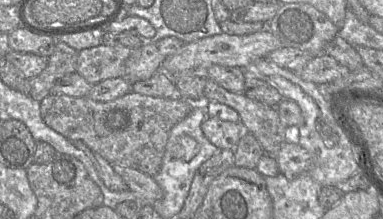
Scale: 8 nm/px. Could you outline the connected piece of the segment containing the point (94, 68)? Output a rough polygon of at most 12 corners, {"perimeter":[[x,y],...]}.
{"perimeter":[[134,48],[79,51],[76,72],[92,86],[125,77]]}

